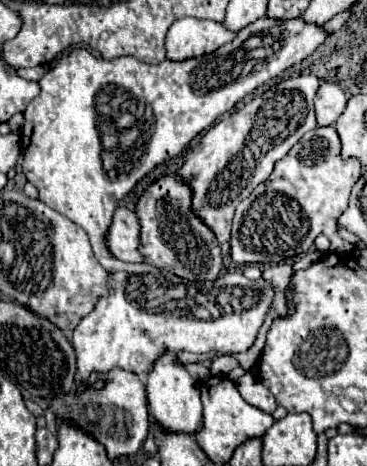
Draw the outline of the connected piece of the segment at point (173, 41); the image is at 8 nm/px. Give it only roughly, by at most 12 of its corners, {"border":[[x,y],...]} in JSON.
{"border":[[186,16],[170,26],[168,60],[210,54],[236,32]]}

